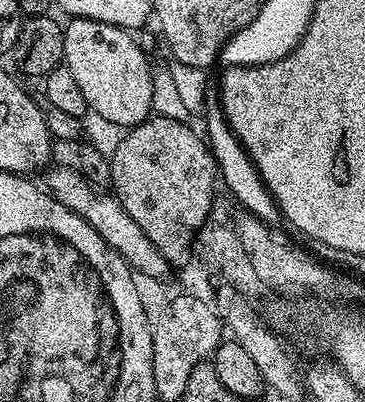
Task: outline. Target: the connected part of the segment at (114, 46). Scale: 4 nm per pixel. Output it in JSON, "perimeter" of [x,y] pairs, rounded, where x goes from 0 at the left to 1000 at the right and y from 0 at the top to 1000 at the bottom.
{"perimeter":[[[192,42],[178,55],[175,137],[170,149],[197,177],[219,229],[230,234],[238,274],[282,291],[301,311],[364,316],[416,281],[416,162],[400,154],[389,122],[348,75],[274,57],[238,42]]]}

